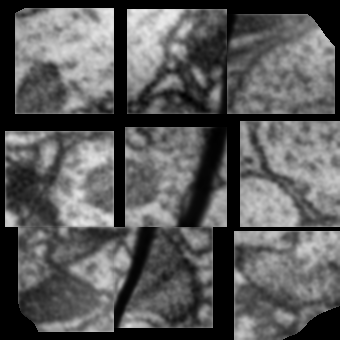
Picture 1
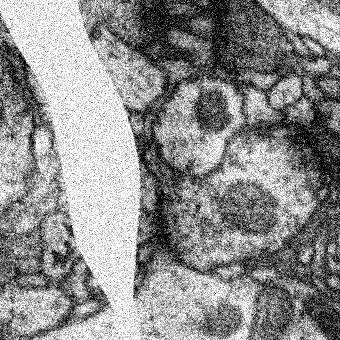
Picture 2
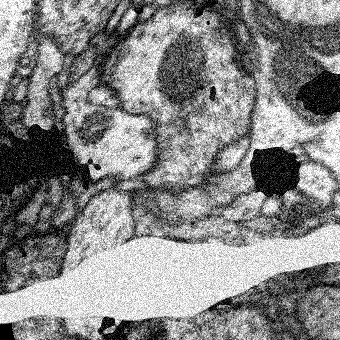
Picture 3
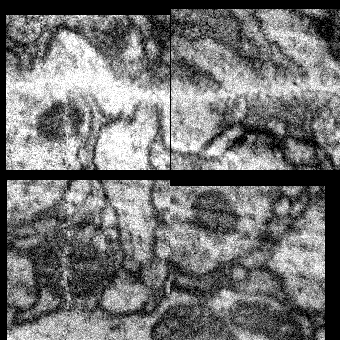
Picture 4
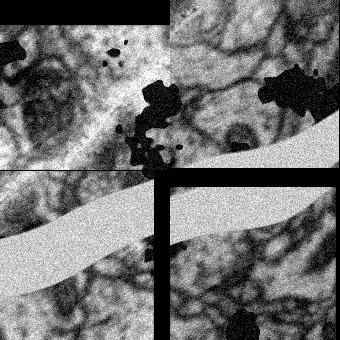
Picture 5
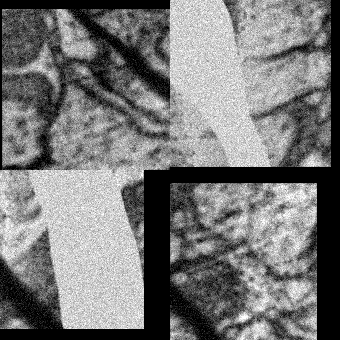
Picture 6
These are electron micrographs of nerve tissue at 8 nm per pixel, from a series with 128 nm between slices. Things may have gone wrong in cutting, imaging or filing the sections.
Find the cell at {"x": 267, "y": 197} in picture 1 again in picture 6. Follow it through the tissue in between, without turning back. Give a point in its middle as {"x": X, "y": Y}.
{"x": 291, "y": 13}

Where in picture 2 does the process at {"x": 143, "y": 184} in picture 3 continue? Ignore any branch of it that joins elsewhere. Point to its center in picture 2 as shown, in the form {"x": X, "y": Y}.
{"x": 146, "y": 186}

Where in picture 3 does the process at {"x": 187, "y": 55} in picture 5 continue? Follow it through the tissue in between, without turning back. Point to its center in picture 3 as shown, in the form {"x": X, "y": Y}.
{"x": 308, "y": 71}

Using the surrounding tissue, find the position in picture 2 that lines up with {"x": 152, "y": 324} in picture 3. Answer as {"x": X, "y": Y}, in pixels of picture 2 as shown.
{"x": 24, "y": 118}

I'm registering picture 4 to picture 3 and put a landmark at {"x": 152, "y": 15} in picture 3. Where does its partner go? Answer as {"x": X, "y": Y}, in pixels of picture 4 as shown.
{"x": 279, "y": 213}

